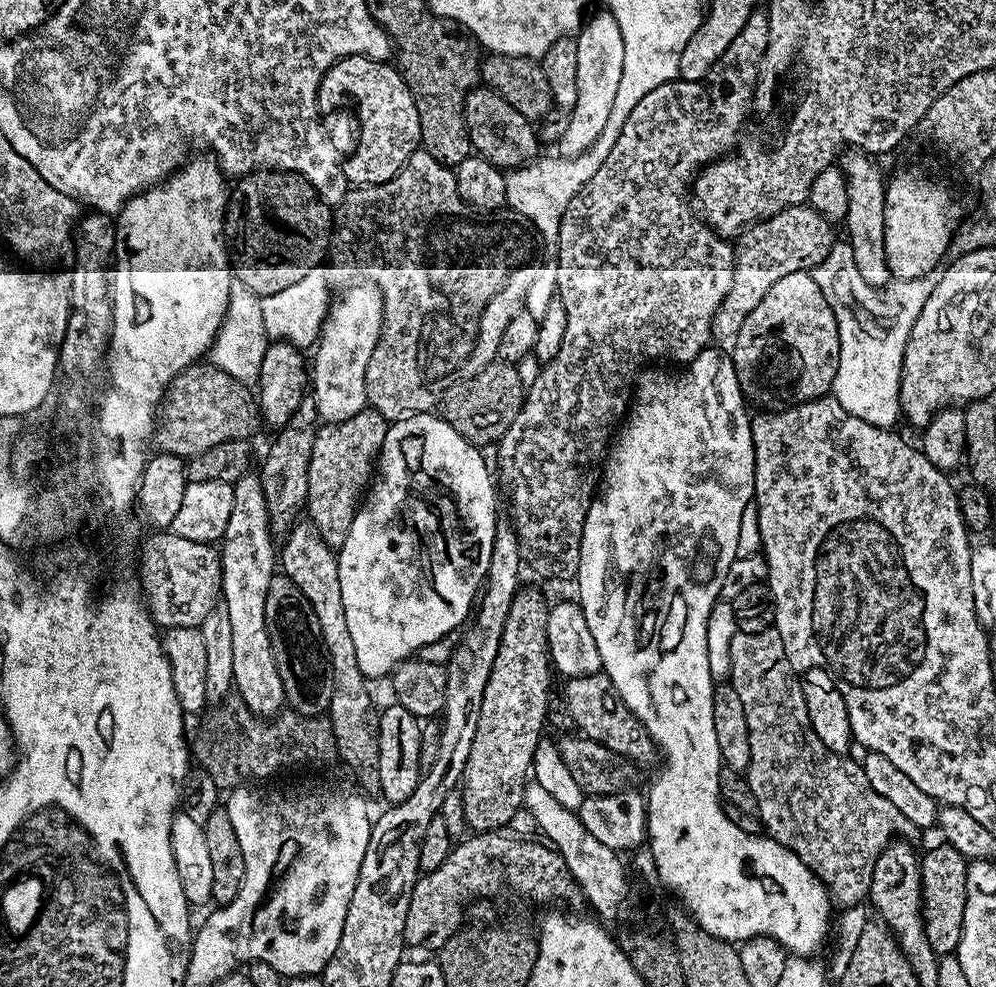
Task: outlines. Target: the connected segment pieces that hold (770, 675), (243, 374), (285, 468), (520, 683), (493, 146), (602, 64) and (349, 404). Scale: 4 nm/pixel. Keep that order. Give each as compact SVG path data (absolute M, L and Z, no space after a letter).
M776 627L758 634L737 632L730 642L730 683L738 690L738 698L746 710L746 726L750 726L750 766L746 779L756 796L756 812L764 824L764 832L805 864L808 871L823 882L833 905L863 904L868 900L870 878L882 850L893 840L911 837L912 824L891 802L886 802L866 782L859 763L847 755L832 752L814 734L810 714L806 714L806 698L801 677L790 666L782 638Z
M233 277L227 314L224 315L223 324L216 335L215 342L212 343L208 351L209 361L216 368L230 374L236 381L242 382L249 388L259 383L262 360L265 358L265 352L270 343L264 328L260 299L261 297L254 294L249 286L243 284L240 279Z
M297 414L290 418L290 422L285 428L279 429L275 433L276 441L273 442L272 445L268 448L268 453L264 456L264 461L260 464L260 469L258 469L258 475L260 477L260 481L262 482L262 494L266 498L266 510L268 511L268 526L272 530L273 537L283 538L287 536L288 531L292 529L293 524L297 523L298 516L296 514L301 512L302 507L305 505L305 502L308 499L308 475L310 474L310 458L312 457L312 451L314 450L314 438L316 437L316 433L318 431L317 425L312 425L313 417L311 415L304 416L305 414Z
M521 587L516 597L510 602L510 614L506 614L506 626L502 630L502 642L498 646L498 658L494 658L494 670L490 670L490 682L486 682L486 694L482 698L482 714L478 714L478 730L474 730L474 746L470 746L470 758L466 762L462 791L465 804L465 822L473 833L494 832L504 830L516 816L516 811L521 811L524 802L524 786L530 780L532 770L532 759L542 739L540 731L544 728L544 719L548 716L548 683L554 677L553 669L550 667L548 654L548 635L546 634L546 622L548 621L549 601L544 601L544 596L536 588Z
M477 86L466 94L464 121L473 153L486 158L498 169L521 168L537 155L538 139L533 121L522 118L522 114L518 114L518 110L514 110L506 98L487 86Z
M601 10L597 16L591 16L587 17L586 23L575 37L578 92L577 101L570 110L570 124L558 143L558 152L562 157L581 155L594 145L609 119L614 98L617 97L618 82L622 82L622 61L626 58L626 48L622 46L622 32L618 30L616 19L607 10Z
M367 282L353 284L356 284L353 288L346 289L331 301L320 337L311 353L313 356L310 356L310 400L316 403L315 415L320 415L324 424L354 418L354 414L368 404L366 366L370 366L370 354L374 354L374 346L378 346L384 303L376 285Z

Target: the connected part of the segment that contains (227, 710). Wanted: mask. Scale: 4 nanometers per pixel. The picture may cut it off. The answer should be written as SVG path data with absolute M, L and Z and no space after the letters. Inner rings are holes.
M232 698L209 707L204 718L196 744L194 740L194 760L222 790L231 790L245 782L267 781L264 780L267 776L295 764L324 764L338 756L332 722L327 715L303 716L281 710L271 718L261 718L239 698Z

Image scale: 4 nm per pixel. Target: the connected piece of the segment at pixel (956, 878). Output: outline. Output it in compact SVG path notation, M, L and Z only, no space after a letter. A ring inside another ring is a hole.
M937 842L928 853L920 856L920 881L922 882L922 906L926 938L937 956L951 956L962 938L962 926L966 914L966 874L969 861L954 846Z

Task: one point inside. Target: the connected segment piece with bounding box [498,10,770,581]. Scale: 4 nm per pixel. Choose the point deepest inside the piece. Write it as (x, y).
(641, 278)

